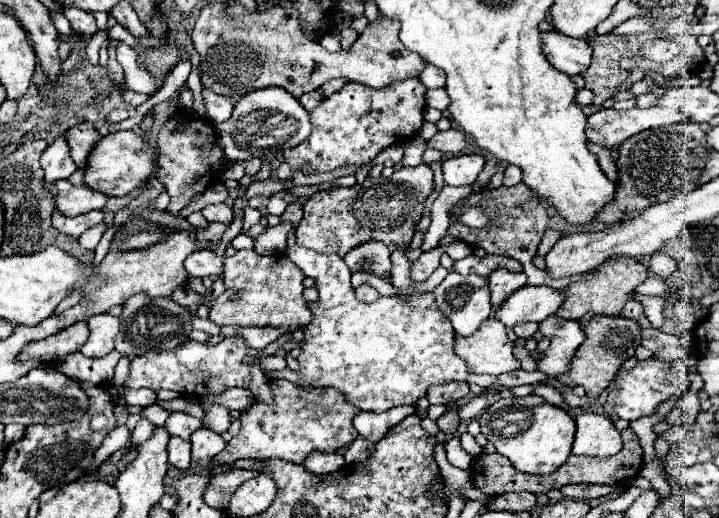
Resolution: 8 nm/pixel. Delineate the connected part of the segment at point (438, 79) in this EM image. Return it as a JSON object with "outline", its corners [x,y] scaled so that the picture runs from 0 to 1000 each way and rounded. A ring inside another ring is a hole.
{"outline":[[[594,124],[591,135],[586,139],[583,154],[594,166],[594,170],[616,170],[619,166],[619,139],[613,139],[613,131]]]}

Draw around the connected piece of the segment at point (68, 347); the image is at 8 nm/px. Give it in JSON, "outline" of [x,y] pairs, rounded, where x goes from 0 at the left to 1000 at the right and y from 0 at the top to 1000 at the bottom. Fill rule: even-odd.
{"outline":[[[115,618],[63,656],[38,664],[35,676],[29,680],[29,695],[54,691],[60,703],[88,699],[90,687],[110,680],[110,672],[121,660],[121,653],[124,653],[124,633],[121,633],[121,622]]]}

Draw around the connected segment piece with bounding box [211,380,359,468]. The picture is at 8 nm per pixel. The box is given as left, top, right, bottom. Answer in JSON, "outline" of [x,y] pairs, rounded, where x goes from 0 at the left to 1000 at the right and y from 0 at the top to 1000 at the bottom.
{"outline":[[[374,734],[374,749],[380,761],[380,780],[352,776],[335,795],[332,838],[324,842],[313,869],[293,888],[293,903],[327,896],[335,884],[366,888],[377,880],[408,896],[421,896],[433,873],[469,873],[497,846],[497,830],[488,815],[499,792],[485,780],[480,764],[471,764],[469,753],[458,749],[452,757],[433,757],[402,734]]]}

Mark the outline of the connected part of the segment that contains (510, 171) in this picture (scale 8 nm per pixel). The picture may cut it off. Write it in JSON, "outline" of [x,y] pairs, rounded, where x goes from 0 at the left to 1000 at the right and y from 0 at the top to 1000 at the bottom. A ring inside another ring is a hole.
{"outline":[[[708,320],[708,324],[702,328],[700,359],[716,359],[716,355],[722,355],[722,351],[725,351],[725,344],[727,344],[725,324],[719,324],[719,320]]]}

